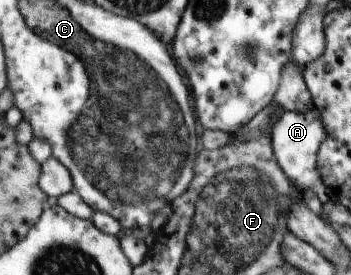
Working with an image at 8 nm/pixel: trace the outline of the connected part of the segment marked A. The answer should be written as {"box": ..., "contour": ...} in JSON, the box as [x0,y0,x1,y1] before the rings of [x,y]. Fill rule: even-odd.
{"box":[272,108,330,205],"contour":[[[311,108],[309,112],[291,112],[283,111],[281,119],[274,122],[272,140],[274,154],[277,157],[278,164],[282,166],[283,172],[286,173],[286,179],[295,180],[295,184],[299,184],[302,192],[311,190],[324,205],[330,199],[326,192],[326,186],[323,184],[322,176],[317,169],[317,150],[327,137],[326,124],[323,116],[319,116],[319,110]]]}

